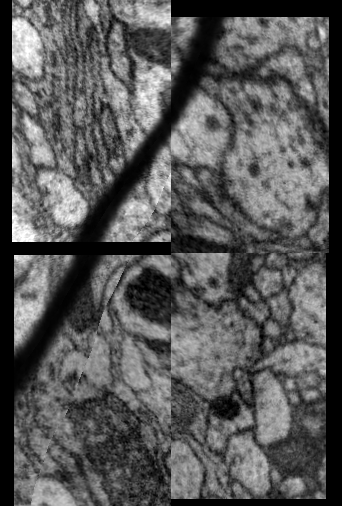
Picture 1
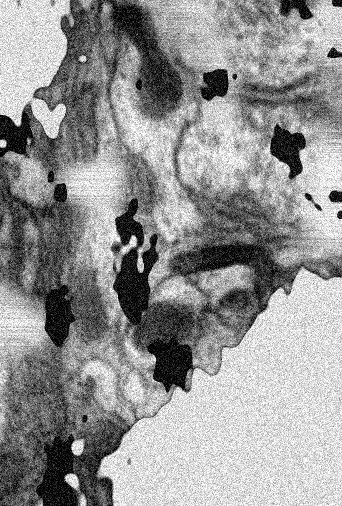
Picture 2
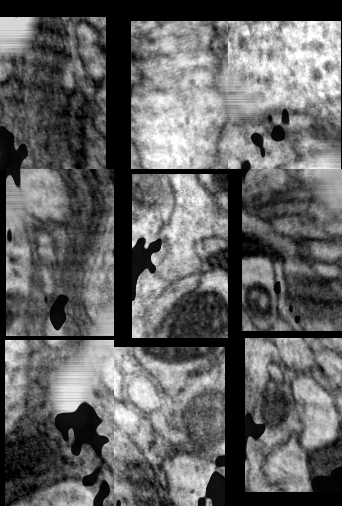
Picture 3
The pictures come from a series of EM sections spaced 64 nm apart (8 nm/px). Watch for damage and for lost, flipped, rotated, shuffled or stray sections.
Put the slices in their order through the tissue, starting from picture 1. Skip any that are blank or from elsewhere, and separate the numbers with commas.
1, 2, 3

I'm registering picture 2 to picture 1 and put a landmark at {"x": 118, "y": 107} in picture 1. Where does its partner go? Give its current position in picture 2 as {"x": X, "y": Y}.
{"x": 97, "y": 91}

